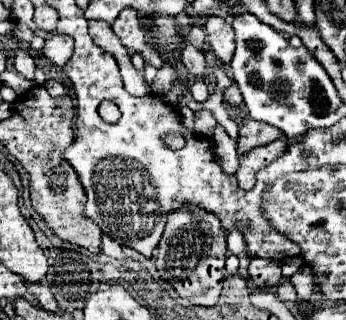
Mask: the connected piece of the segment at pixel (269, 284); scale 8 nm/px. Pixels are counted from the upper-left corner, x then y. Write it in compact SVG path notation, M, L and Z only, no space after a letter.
M254 258L250 262L250 278L256 288L274 288L280 284L280 264L274 264L274 260L266 258Z

